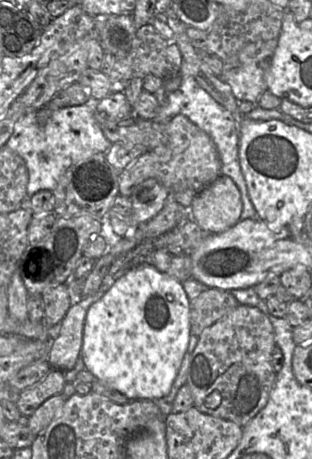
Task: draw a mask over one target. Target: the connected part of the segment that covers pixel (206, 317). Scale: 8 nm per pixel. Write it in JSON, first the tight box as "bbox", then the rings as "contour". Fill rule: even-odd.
{"bbox":[189,288,239,336],"contour":[[[207,288],[189,301],[190,332],[197,336],[239,305],[230,291],[217,288]]]}

